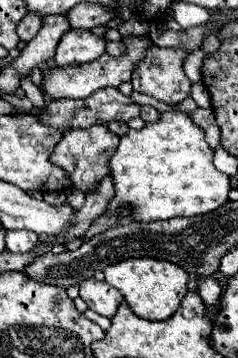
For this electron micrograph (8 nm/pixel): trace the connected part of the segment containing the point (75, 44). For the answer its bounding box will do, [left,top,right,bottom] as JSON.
[53,30,105,68]

